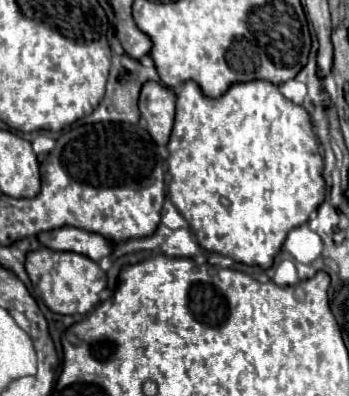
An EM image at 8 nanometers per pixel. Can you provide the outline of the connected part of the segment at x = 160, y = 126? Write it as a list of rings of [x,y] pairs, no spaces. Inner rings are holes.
[[[145,82],[139,94],[139,112],[147,120],[151,138],[165,146],[175,118],[175,94],[161,82]]]

